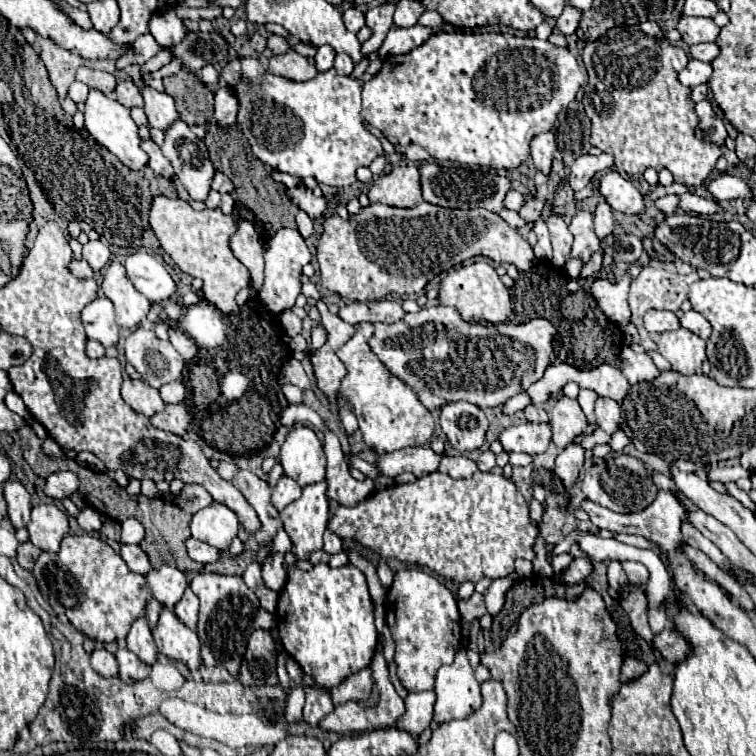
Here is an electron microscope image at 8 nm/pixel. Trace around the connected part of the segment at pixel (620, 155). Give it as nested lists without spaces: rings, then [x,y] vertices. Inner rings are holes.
[[[642,22],[634,26],[608,30],[598,40],[586,44],[582,58],[588,70],[588,86],[582,102],[592,122],[592,134],[590,134],[592,146],[614,156],[614,166],[618,168],[618,172],[634,176],[642,174],[650,166],[656,168],[658,172],[662,168],[668,168],[676,182],[694,184],[696,195],[718,201],[701,188],[701,184],[708,176],[708,172],[716,166],[716,160],[720,158],[722,150],[712,142],[702,142],[694,134],[698,126],[698,114],[694,110],[696,102],[690,98],[692,90],[678,82],[678,74],[680,70],[686,68],[688,62],[686,52],[682,48],[672,46],[656,22]]]

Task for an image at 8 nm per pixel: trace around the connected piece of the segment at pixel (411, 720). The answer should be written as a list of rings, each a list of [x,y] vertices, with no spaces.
[[[434,690],[410,692],[404,704],[406,714],[398,720],[396,728],[412,734],[422,734],[434,718]]]

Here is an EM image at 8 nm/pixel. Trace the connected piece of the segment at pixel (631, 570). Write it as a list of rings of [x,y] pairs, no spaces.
[[[624,562],[624,572],[628,576],[628,582],[640,590],[646,590],[646,584],[648,584],[648,568],[640,562]]]

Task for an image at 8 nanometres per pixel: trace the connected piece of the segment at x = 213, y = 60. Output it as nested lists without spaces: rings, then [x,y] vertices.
[[[188,32],[182,44],[172,48],[174,56],[184,60],[184,68],[198,72],[204,64],[224,66],[228,62],[228,42],[218,34],[202,34],[202,32]]]

